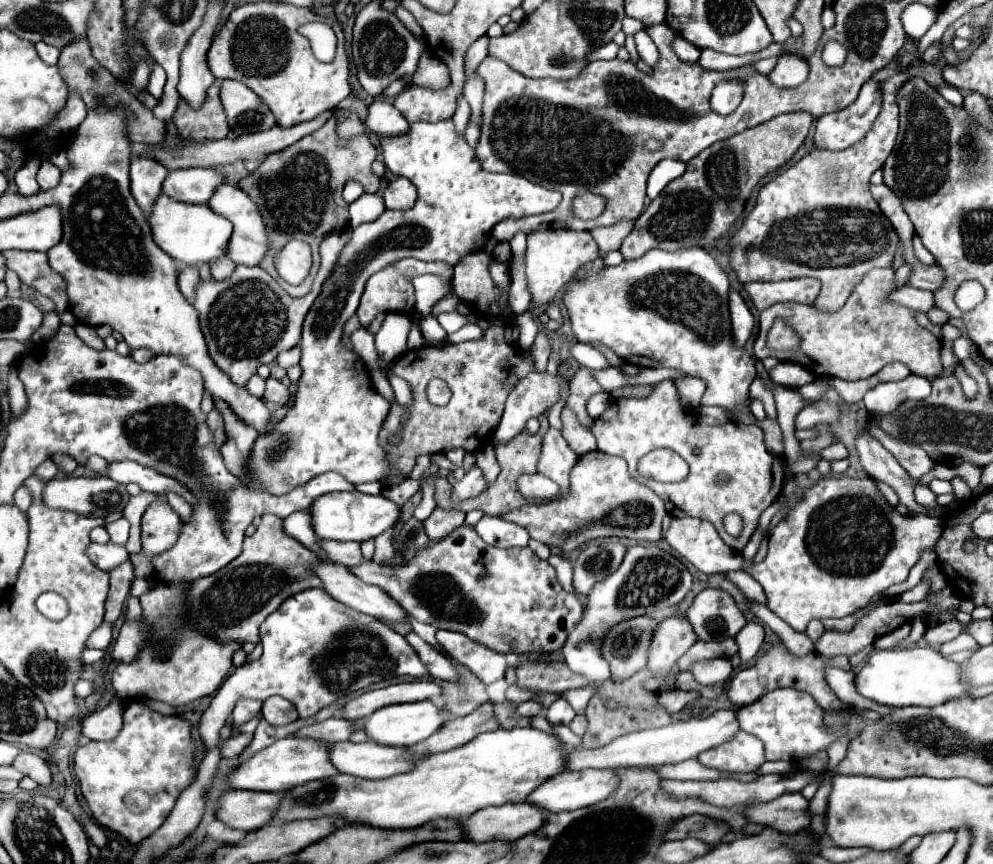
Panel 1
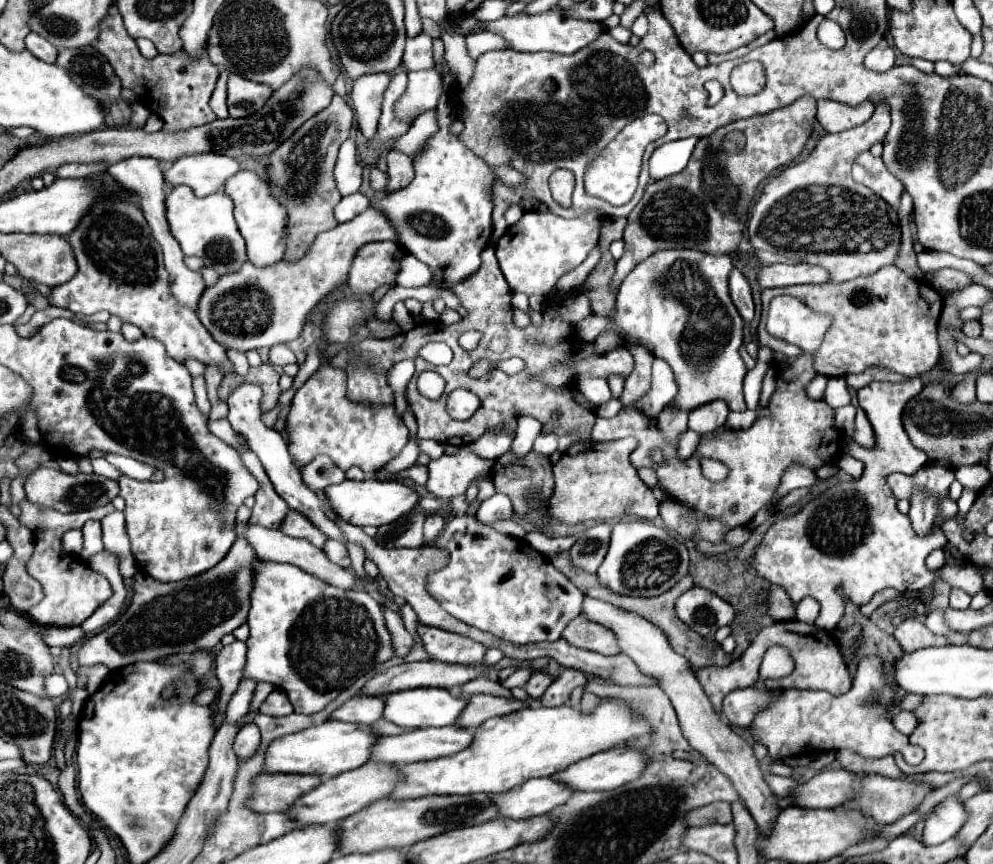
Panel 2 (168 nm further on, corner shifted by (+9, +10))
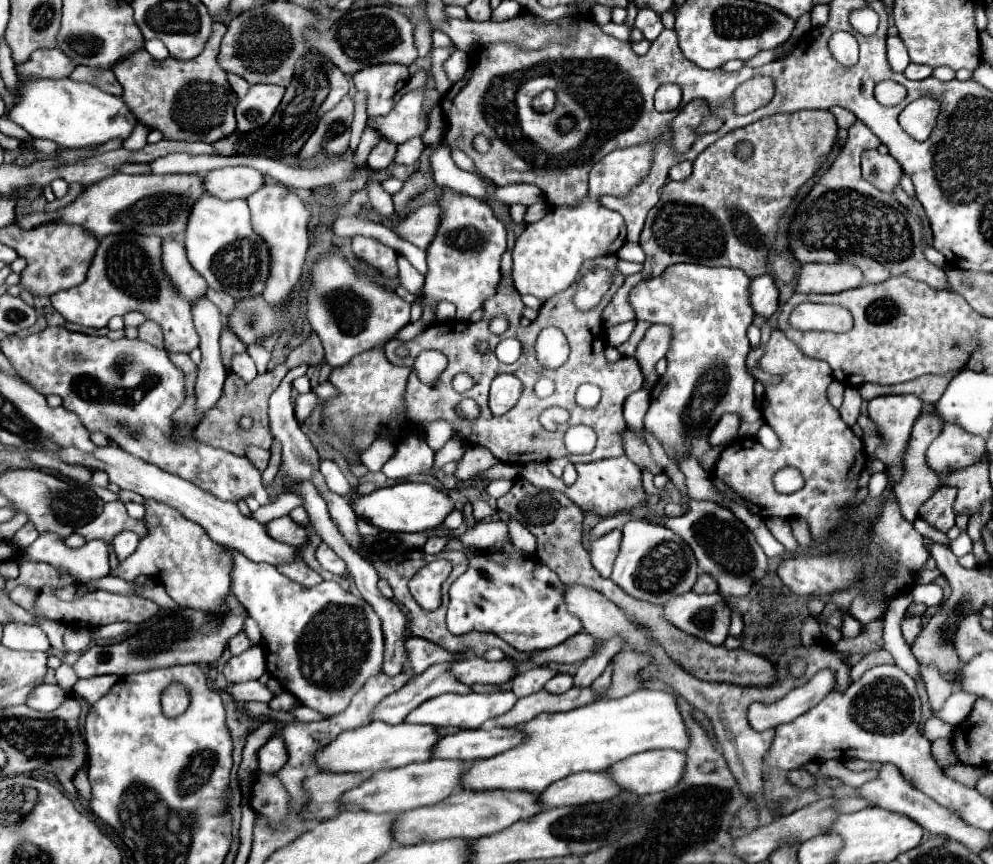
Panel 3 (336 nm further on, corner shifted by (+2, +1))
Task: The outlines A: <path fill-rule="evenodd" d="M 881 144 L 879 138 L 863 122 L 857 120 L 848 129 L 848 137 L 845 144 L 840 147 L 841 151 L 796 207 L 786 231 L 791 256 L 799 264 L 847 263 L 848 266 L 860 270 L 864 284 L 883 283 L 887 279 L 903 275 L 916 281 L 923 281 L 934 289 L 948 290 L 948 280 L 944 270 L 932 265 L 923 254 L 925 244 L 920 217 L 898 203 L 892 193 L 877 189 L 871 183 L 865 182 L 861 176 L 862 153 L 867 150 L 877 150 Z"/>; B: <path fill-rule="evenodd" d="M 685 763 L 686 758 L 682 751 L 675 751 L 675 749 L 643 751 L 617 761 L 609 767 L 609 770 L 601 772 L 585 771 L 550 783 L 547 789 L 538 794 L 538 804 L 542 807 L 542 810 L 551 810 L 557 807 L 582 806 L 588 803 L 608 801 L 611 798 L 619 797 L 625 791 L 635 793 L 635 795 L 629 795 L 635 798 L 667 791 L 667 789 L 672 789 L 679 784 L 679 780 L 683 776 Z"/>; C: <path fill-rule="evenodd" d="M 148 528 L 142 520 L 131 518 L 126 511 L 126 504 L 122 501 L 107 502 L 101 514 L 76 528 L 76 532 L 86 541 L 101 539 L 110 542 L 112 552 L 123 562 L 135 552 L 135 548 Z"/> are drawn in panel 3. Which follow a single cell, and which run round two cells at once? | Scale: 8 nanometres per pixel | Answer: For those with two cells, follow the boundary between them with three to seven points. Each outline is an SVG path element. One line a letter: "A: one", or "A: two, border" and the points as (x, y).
A: one
B: two, border (609, 770), (612, 781), (621, 793)
C: two, border (140, 537), (134, 531), (126, 529), (121, 530), (111, 542)

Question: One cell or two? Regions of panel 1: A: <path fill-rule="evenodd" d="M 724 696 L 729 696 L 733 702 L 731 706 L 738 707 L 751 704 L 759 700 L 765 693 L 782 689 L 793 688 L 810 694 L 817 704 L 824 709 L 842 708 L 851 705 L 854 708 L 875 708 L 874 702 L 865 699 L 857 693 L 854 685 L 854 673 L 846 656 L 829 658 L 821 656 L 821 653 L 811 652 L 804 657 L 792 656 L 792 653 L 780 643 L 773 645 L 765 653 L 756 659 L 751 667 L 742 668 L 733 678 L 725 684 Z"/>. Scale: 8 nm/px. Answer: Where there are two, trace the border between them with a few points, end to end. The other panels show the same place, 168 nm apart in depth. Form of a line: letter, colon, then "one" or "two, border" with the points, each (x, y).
A: two, border (851, 671), (828, 665), (823, 670), (826, 684), (845, 705)

